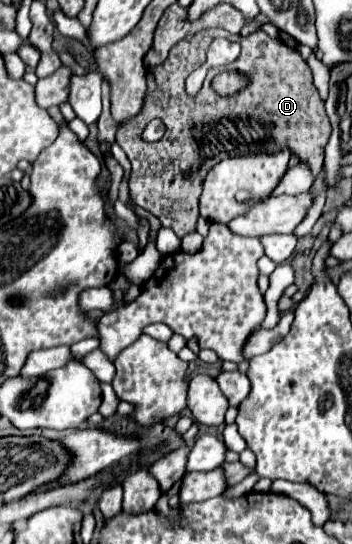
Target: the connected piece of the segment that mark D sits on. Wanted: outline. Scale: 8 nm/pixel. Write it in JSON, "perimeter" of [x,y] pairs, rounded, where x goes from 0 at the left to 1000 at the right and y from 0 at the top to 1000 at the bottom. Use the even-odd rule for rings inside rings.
{"perimeter":[[[582,53],[531,68],[486,90],[469,116],[418,127],[418,171],[401,204],[332,230],[327,256],[378,303],[366,358],[384,377],[423,384],[440,399],[452,399],[463,417],[491,421],[503,436],[526,436],[560,417],[577,329],[594,311],[628,296],[628,281],[685,289],[741,281],[764,285],[821,274],[866,296],[878,311],[889,311],[889,325],[906,325],[918,311],[918,270],[940,248],[940,230],[918,193],[923,189],[889,156],[884,127],[849,94],[776,75],[747,57],[679,68],[645,61],[639,53]],[[634,64],[645,64],[651,75],[685,79],[685,101],[645,123],[599,123],[565,175],[537,178],[526,171],[531,138],[582,116],[594,83],[611,68]],[[634,127],[702,127],[713,156],[668,178],[622,178],[599,164],[599,145]],[[440,215],[469,226],[474,241],[446,263],[418,263],[401,256],[401,244]]]}

